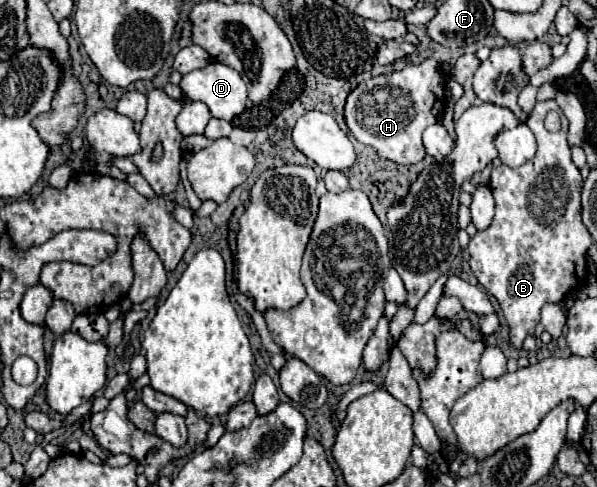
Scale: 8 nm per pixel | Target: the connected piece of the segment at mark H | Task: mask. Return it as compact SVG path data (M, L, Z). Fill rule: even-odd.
M433 58L405 66L399 72L373 76L349 92L343 120L361 144L373 146L383 158L397 164L417 164L425 158L421 134L427 126L439 120L439 114L445 108L443 84L445 80L439 72L439 64Z

